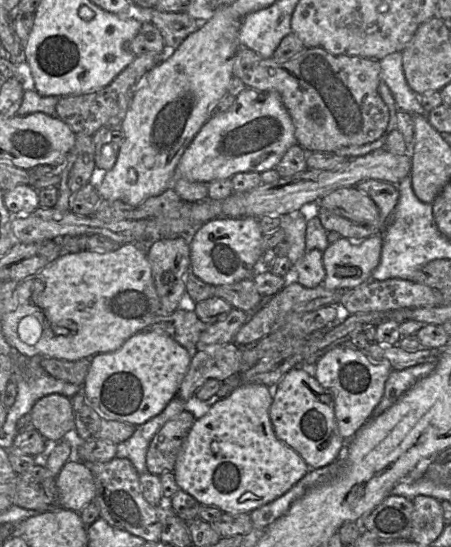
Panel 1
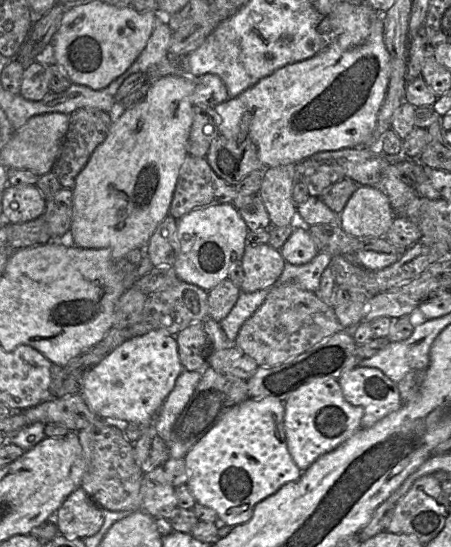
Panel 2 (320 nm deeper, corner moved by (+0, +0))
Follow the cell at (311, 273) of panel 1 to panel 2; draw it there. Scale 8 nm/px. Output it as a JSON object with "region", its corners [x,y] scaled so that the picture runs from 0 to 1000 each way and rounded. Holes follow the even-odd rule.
{"region":[[[659,402],[652,417],[621,461],[636,481],[672,484],[690,477],[707,457],[676,411],[665,411]]]}

